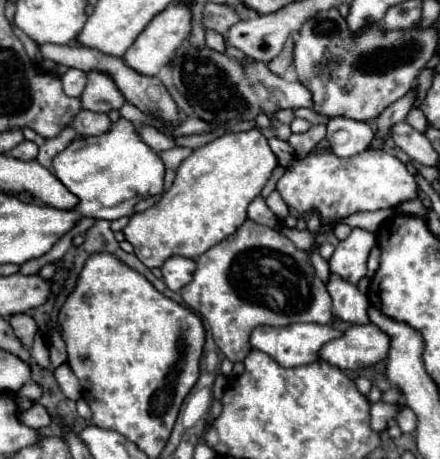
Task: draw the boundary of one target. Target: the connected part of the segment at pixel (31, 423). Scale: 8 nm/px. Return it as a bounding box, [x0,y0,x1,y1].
[19,404,51,428]

